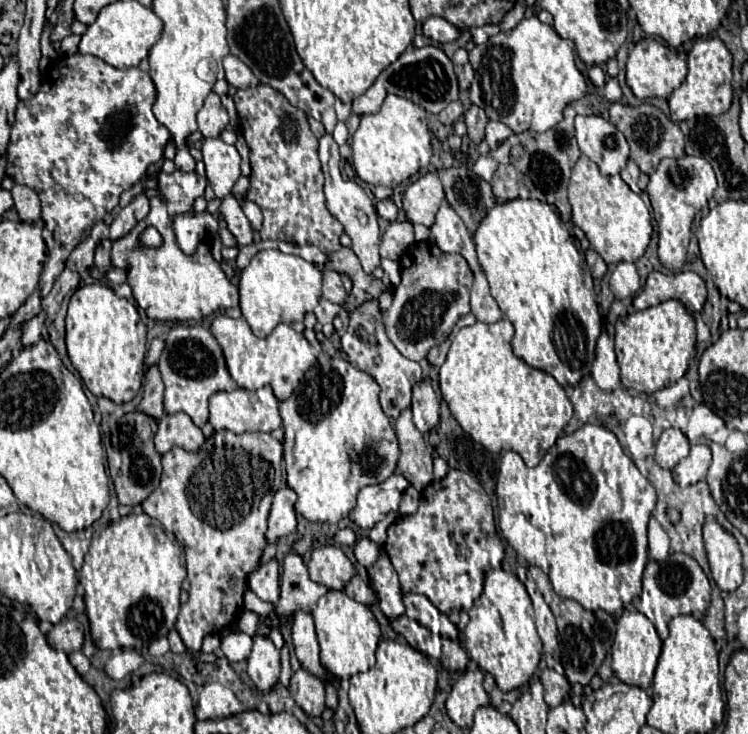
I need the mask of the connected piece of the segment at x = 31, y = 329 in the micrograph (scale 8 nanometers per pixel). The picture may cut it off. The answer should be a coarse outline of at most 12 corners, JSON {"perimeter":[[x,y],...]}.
{"perimeter":[[46,311],[24,325],[24,345],[32,345],[40,339],[42,321]]}

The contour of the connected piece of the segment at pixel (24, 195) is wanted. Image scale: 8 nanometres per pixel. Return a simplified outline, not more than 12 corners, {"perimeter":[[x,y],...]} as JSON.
{"perimeter":[[14,185],[12,199],[22,221],[40,219],[40,199],[34,189]]}

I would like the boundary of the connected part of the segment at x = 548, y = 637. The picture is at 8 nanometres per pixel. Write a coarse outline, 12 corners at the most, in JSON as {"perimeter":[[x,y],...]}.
{"perimeter":[[524,565],[516,575],[534,603],[544,651],[558,661],[556,621]]}

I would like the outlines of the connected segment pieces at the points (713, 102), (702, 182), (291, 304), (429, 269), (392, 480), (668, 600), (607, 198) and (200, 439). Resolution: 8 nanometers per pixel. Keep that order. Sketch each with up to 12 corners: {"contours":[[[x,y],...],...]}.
{"contours":[[[718,37],[688,53],[668,97],[670,119],[722,115],[732,103],[732,55]],[[702,157],[662,159],[648,195],[657,254],[686,263],[694,215],[716,189]],[[274,249],[240,271],[256,337],[304,321],[320,301],[314,263]],[[414,243],[384,311],[412,361],[470,311],[462,255]],[[394,473],[362,487],[352,521],[372,529],[398,509],[406,485]],[[672,553],[648,561],[635,608],[668,637],[676,615],[704,615],[711,586]],[[582,155],[574,225],[608,265],[636,261],[654,231],[640,195]],[[186,413],[158,421],[158,453],[172,447],[198,451],[204,443],[200,427]]]}

